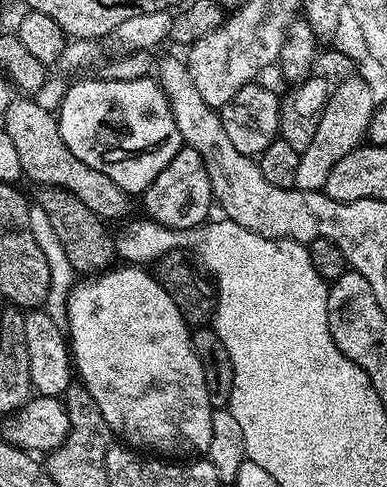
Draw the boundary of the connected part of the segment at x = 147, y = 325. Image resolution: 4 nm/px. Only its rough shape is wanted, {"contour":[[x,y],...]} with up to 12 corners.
{"contour":[[158,277],[72,286],[73,370],[116,439],[213,436],[193,330]]}

